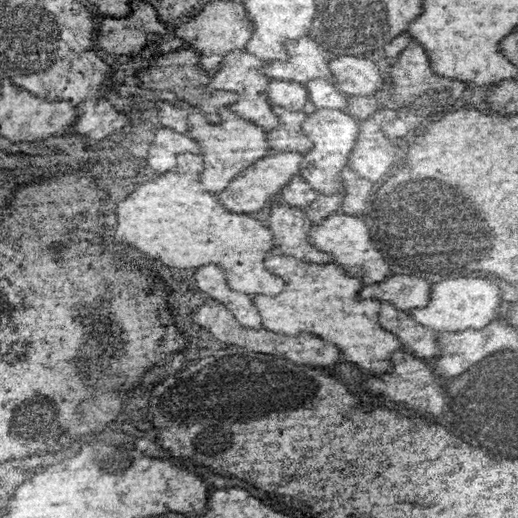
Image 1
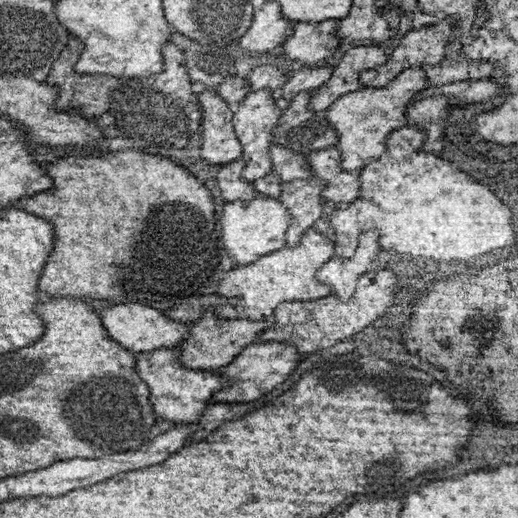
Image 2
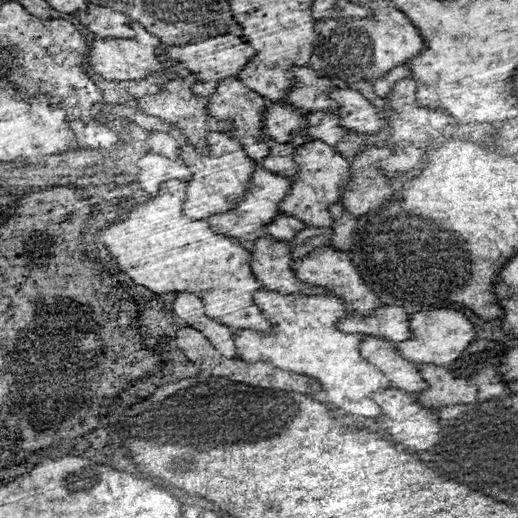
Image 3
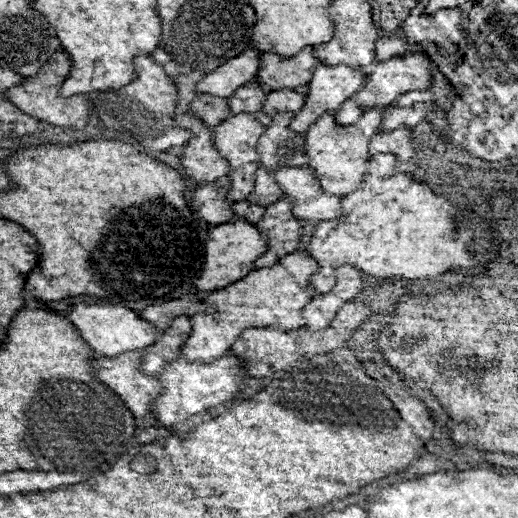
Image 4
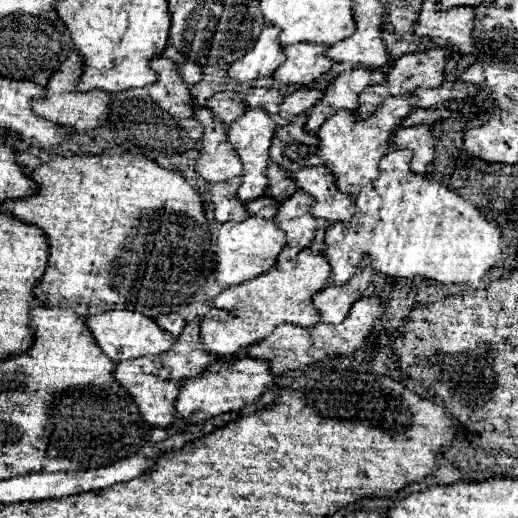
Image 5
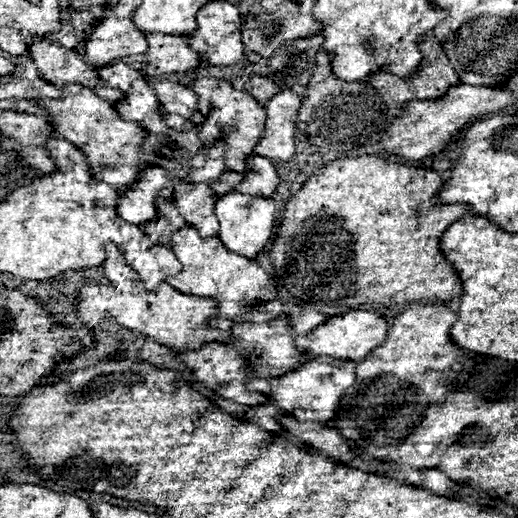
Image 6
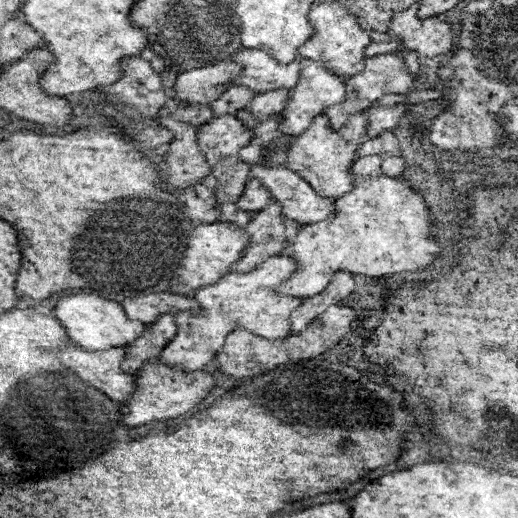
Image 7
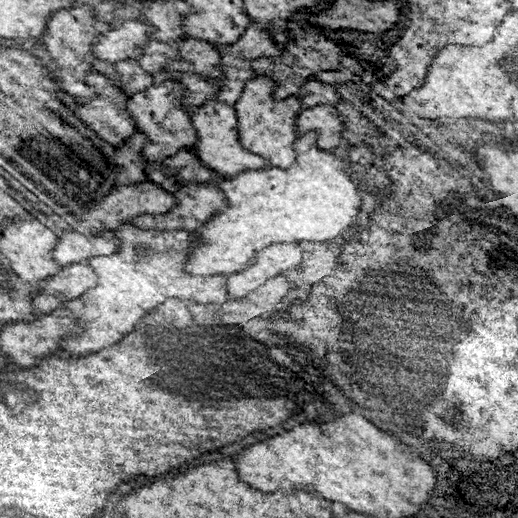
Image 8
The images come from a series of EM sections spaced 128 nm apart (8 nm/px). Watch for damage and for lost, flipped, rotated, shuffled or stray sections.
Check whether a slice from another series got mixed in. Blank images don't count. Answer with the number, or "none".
none

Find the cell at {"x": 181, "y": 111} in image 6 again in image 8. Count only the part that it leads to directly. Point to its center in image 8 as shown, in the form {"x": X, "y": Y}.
{"x": 196, "y": 58}

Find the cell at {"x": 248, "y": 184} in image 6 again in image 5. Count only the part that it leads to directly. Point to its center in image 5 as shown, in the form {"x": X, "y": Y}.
{"x": 225, "y": 207}

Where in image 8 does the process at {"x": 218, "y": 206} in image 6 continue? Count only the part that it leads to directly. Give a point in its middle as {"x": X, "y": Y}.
{"x": 119, "y": 205}

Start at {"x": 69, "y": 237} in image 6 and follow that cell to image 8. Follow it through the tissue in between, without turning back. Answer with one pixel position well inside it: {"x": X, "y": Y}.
{"x": 315, "y": 202}

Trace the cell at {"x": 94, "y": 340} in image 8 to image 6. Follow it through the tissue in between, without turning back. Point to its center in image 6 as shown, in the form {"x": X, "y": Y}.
{"x": 207, "y": 270}

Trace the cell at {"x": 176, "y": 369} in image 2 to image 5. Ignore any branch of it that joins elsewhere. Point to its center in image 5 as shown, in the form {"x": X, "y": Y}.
{"x": 155, "y": 396}

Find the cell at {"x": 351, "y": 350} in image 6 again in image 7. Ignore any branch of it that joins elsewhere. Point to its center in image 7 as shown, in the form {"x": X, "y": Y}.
{"x": 94, "y": 324}

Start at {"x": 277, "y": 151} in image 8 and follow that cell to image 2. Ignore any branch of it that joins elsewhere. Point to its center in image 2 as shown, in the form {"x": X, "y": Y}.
{"x": 363, "y": 120}

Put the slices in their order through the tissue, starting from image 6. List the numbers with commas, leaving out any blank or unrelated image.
6, 2, 5, 4, 7, 1, 3, 8

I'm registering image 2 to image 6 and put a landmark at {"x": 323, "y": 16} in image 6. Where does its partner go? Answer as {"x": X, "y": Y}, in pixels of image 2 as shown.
{"x": 188, "y": 14}

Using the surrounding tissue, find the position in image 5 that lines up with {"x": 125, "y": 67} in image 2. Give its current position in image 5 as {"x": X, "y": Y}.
{"x": 137, "y": 79}

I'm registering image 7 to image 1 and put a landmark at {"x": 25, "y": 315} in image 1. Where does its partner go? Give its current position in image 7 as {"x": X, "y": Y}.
{"x": 515, "y": 321}

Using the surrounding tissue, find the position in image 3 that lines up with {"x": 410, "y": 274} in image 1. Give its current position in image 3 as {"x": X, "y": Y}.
{"x": 377, "y": 310}

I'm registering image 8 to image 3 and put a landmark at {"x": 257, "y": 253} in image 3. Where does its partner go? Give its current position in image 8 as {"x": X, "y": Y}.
{"x": 229, "y": 193}

